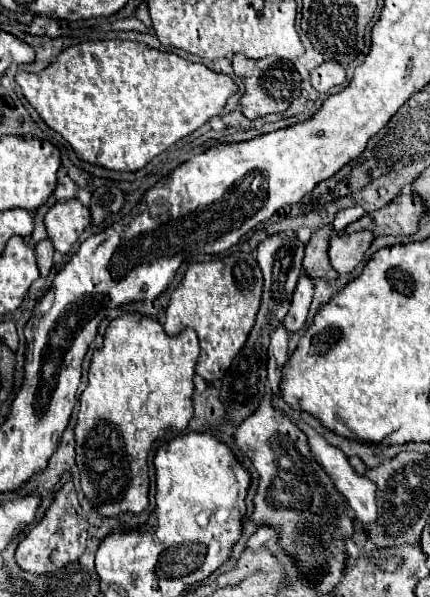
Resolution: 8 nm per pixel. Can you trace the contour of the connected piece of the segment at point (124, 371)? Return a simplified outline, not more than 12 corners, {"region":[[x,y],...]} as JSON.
{"region":[[123,315],[75,425],[101,517],[149,507],[151,445],[193,417],[199,339]]}

